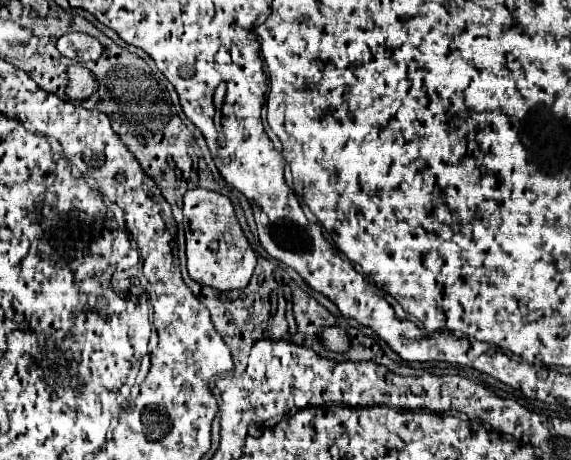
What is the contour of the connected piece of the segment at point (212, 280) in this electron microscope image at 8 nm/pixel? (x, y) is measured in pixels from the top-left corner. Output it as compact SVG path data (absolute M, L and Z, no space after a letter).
M197 187L185 193L183 215L189 219L191 233L187 235L187 271L191 279L221 293L247 287L257 257L237 223L231 201L221 193Z

